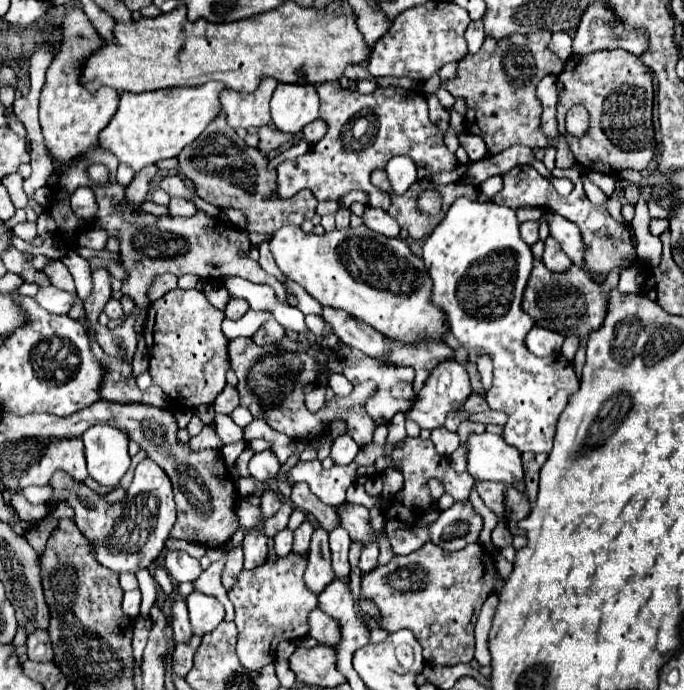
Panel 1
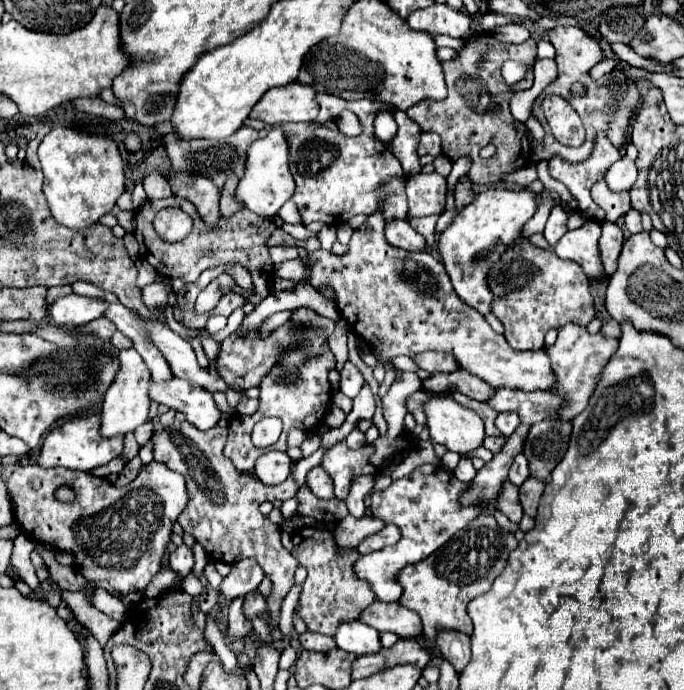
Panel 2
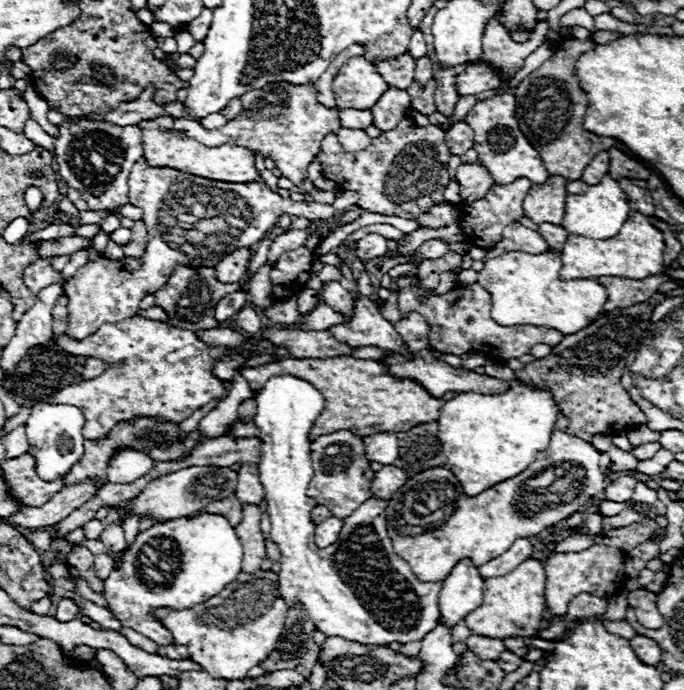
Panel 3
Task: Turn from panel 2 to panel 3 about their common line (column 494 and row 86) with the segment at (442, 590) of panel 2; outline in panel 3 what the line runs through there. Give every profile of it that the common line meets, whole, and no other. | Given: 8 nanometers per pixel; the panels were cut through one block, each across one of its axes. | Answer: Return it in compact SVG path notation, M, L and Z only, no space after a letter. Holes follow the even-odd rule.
M576 38L562 42L552 54L552 58L548 58L538 70L534 70L528 78L520 82L520 88L516 92L516 118L522 134L540 154L546 170L552 176L558 174L564 176L566 180L580 180L590 160L598 152L608 150L616 144L616 140L612 138L598 138L582 128L588 100L584 92L580 92L578 88L578 78L574 74L574 60L578 60L582 52L588 52L592 48L594 42L582 42Z

